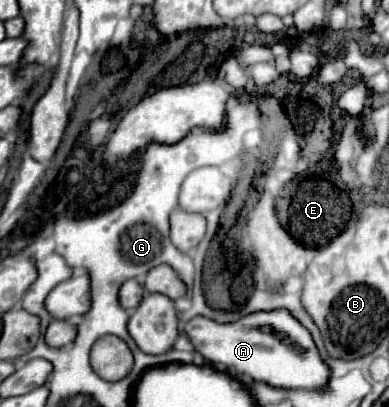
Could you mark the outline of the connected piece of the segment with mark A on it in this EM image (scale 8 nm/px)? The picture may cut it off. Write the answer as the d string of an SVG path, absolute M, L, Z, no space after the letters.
M271 309L271 311L255 311L249 313L233 323L217 323L209 317L195 317L185 325L185 333L195 345L195 351L201 353L211 363L223 363L229 371L237 373L239 377L251 379L255 383L267 383L279 389L327 389L331 369L321 359L311 333L287 311L287 309Z

